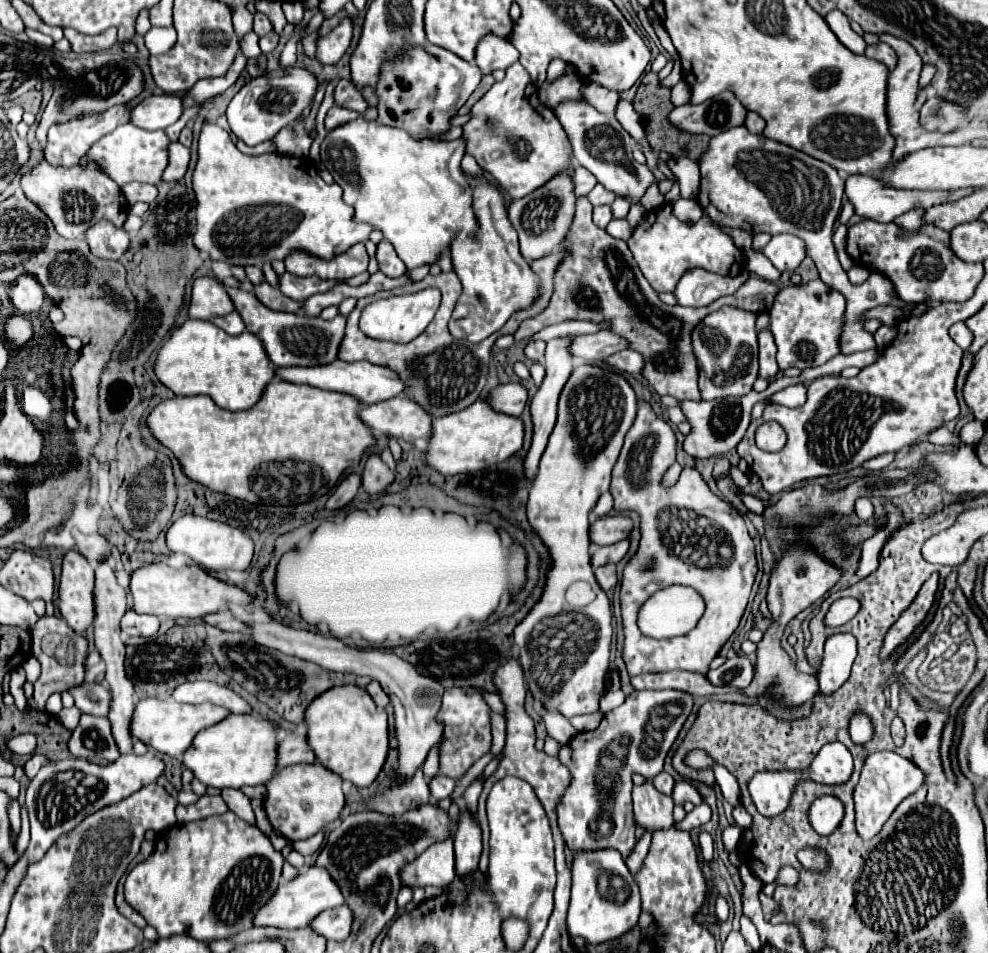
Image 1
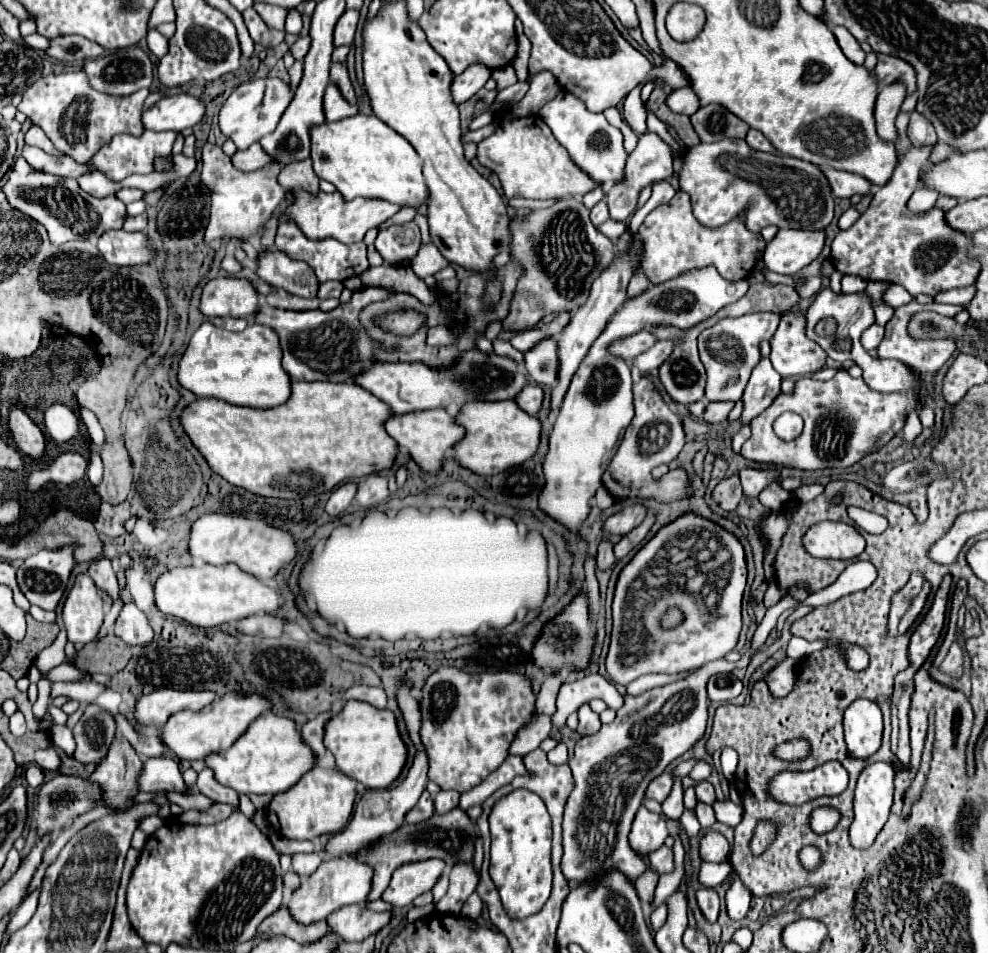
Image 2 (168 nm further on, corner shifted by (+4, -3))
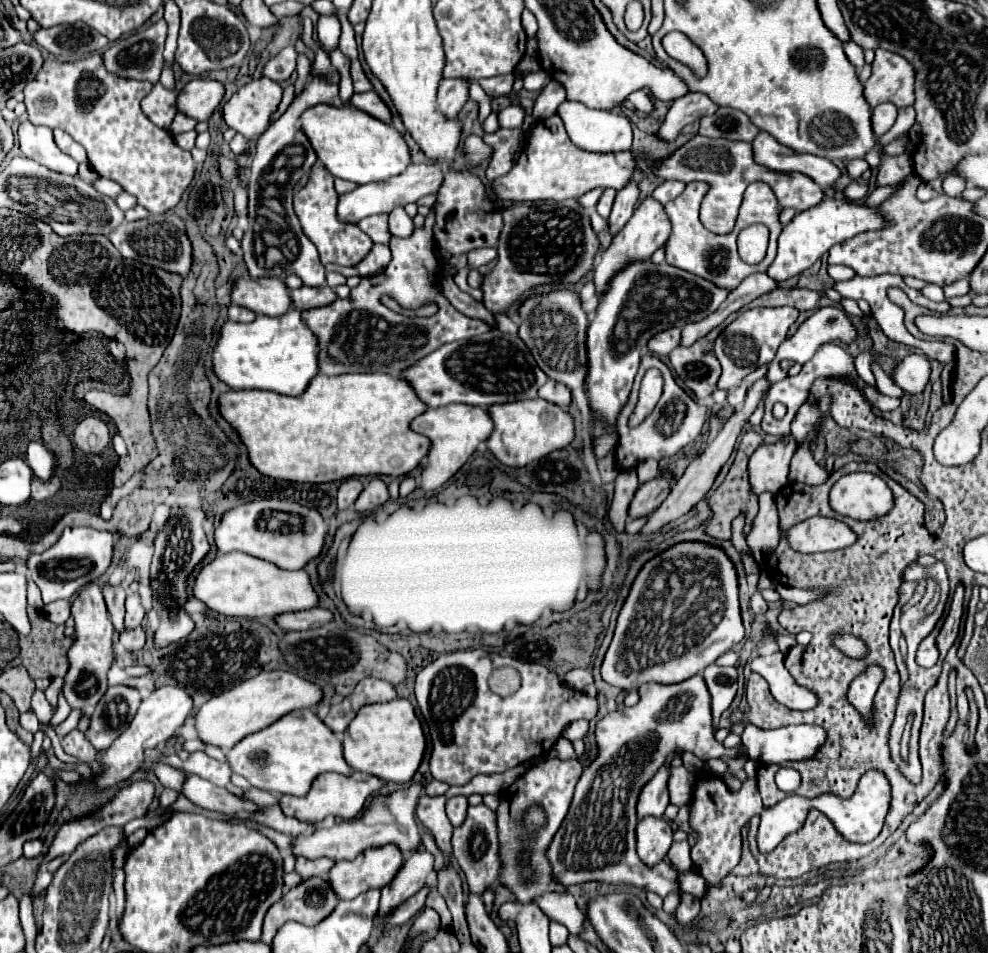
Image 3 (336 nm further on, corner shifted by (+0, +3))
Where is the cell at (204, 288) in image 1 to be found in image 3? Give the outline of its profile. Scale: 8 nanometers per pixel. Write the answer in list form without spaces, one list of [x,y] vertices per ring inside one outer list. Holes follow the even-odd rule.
[[[236,278],[230,298],[232,304],[266,316],[282,316],[292,306],[288,290],[280,278]]]

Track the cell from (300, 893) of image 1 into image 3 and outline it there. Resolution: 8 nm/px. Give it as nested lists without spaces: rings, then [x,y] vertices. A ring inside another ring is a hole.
[[[394,844],[370,848],[362,854],[358,854],[354,860],[334,862],[332,870],[328,872],[328,884],[334,890],[334,894],[338,896],[338,900],[352,900],[370,888],[384,888],[394,878],[394,874],[402,866],[402,862],[404,862],[404,856]]]

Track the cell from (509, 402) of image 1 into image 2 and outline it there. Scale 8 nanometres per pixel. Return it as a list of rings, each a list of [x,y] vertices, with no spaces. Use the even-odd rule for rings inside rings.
[[[528,384],[518,396],[516,396],[516,400],[518,400],[518,406],[522,408],[522,410],[526,410],[528,414],[538,414],[538,410],[542,408],[542,400],[544,400],[544,390],[540,388],[540,386],[536,386],[536,384]]]

